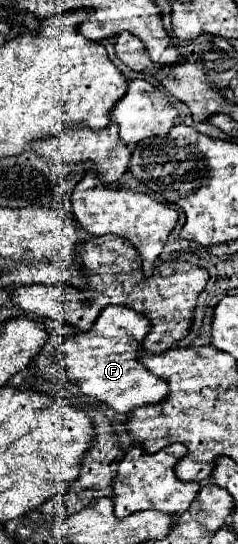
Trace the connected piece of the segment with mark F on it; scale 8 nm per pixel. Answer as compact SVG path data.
M108 306L102 310L92 330L62 340L58 358L66 364L68 378L78 384L82 394L98 398L116 412L130 414L134 408L162 402L170 392L168 382L148 372L138 360L138 350L142 350L140 340L144 340L148 328L152 328L152 324L136 310L128 306Z

